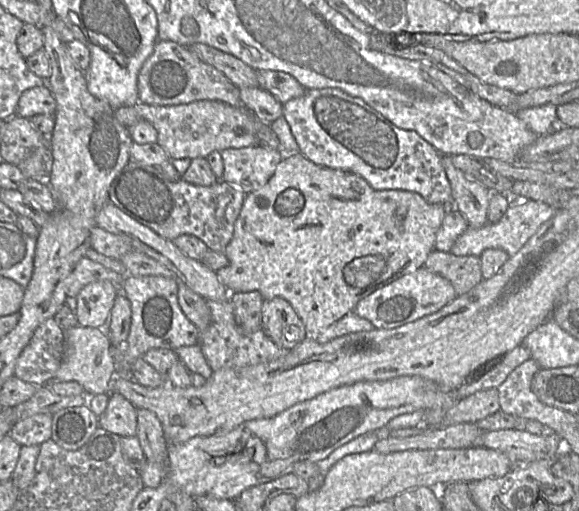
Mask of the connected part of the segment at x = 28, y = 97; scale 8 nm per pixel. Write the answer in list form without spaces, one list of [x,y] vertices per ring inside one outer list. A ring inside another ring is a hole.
[[[47,85],[25,90],[17,103],[16,115],[32,118],[39,114],[55,115],[56,102]]]

